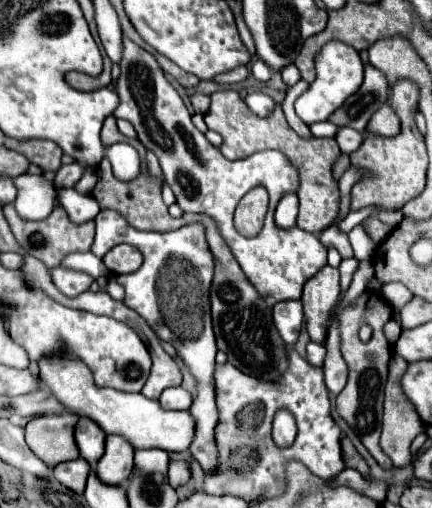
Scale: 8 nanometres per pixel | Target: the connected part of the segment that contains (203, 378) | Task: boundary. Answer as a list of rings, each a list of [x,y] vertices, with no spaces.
[[[102,209],[96,215],[96,239],[92,245],[92,253],[104,257],[108,245],[128,243],[140,249],[144,255],[142,279],[134,279],[134,287],[128,289],[124,297],[126,305],[136,309],[156,331],[162,341],[172,343],[190,373],[198,381],[198,397],[194,399],[190,411],[196,419],[196,437],[190,445],[194,459],[200,463],[204,473],[216,473],[218,451],[214,429],[218,423],[218,411],[214,401],[214,357],[216,357],[216,337],[212,331],[212,315],[210,315],[210,285],[214,275],[214,255],[206,243],[206,227],[202,223],[194,223],[170,233],[152,233],[138,231],[114,209]]]

